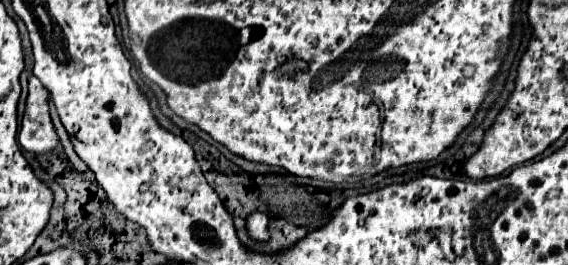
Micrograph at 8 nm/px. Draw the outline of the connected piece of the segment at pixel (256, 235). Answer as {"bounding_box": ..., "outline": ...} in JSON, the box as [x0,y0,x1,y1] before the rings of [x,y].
{"bounding_box":[245,212,269,242],"outline":[[[253,212],[245,222],[247,234],[255,242],[267,242],[269,240],[269,216],[263,212]]]}

